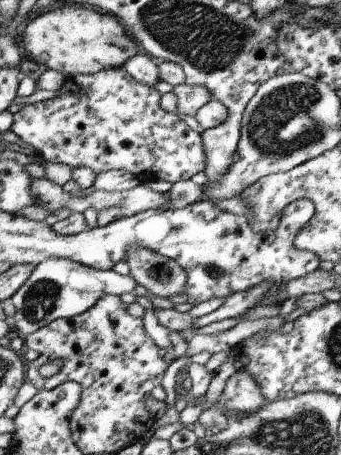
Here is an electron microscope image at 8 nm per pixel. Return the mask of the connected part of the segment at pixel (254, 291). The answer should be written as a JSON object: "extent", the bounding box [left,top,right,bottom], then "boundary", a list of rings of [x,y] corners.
{"extent":[191,280,273,328],"boundary":[[[263,280],[245,290],[245,292],[234,292],[225,298],[225,301],[212,312],[197,317],[191,321],[191,327],[200,328],[213,322],[218,322],[225,318],[237,317],[243,315],[248,309],[261,299],[261,296],[273,286],[271,280]]]}

